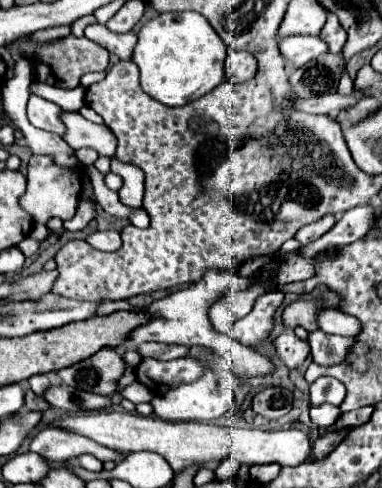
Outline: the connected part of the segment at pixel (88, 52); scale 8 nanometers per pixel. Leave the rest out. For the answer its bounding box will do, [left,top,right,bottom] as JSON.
[16,34,109,88]

